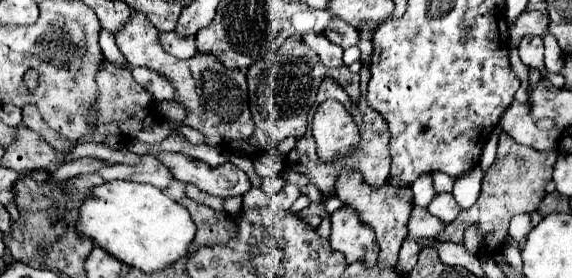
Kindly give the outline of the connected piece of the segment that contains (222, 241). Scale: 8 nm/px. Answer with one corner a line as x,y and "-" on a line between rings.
183,196
179,200
179,204
183,204
189,210
191,218
197,226
195,238
189,245
188,255
202,246
226,245
229,238
237,234
237,224
231,216
227,216
223,212
217,212
217,210
211,210
209,206
197,204
197,202
189,200
187,196

